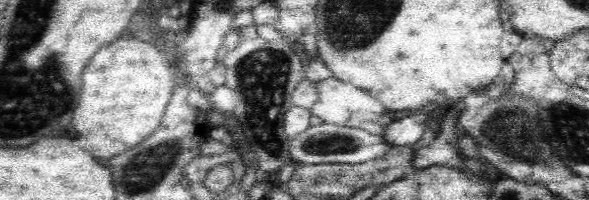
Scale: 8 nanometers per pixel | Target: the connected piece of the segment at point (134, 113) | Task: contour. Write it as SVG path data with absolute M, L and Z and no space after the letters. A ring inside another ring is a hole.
M116 40L88 62L81 76L80 104L71 124L88 140L92 158L112 160L154 132L166 112L173 84L166 68L156 47L141 40Z

